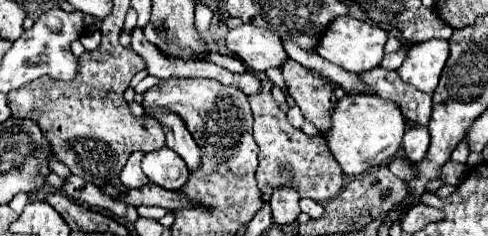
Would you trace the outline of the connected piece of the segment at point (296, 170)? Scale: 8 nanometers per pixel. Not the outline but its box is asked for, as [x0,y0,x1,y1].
[249,77,343,203]

